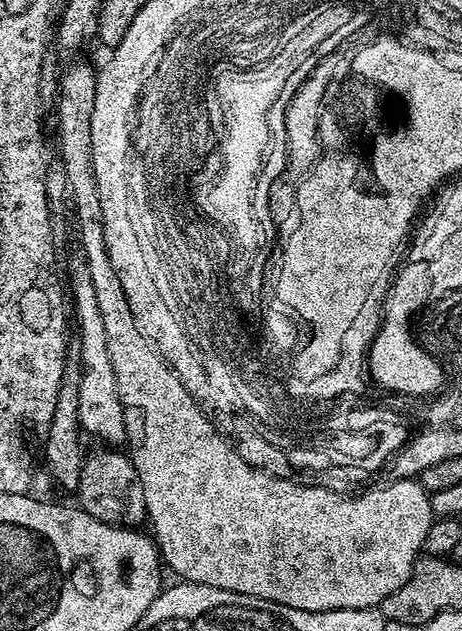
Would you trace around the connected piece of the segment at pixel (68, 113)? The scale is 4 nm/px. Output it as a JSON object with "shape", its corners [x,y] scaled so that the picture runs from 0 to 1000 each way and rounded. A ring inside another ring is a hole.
{"shape":[[[162,97],[141,108],[132,114],[130,127],[126,130],[121,168],[126,166],[126,236],[121,236],[121,246],[134,252],[139,258],[139,271],[145,274],[145,287],[149,290],[149,307],[156,311],[156,334],[169,339],[169,382],[167,387],[173,390],[177,403],[184,406],[184,414],[190,417],[193,437],[199,439],[199,453],[208,458],[210,487],[216,488],[216,498],[225,506],[227,532],[234,540],[234,561],[242,569],[242,583],[251,597],[251,616],[258,620],[260,642],[266,645],[266,661],[268,674],[273,675],[273,697],[271,700],[281,705],[277,712],[277,721],[281,727],[288,729],[294,750],[301,751],[303,765],[310,769],[312,775],[312,794],[316,796],[316,813],[320,818],[320,829],[333,834],[333,842],[329,840],[331,853],[338,856],[342,864],[342,872],[346,875],[346,886],[353,894],[359,892],[379,905],[381,910],[394,911],[396,919],[409,921],[413,924],[437,924],[446,930],[474,930],[481,937],[506,937],[515,943],[530,943],[535,946],[548,946],[558,952],[582,952],[589,956],[610,956],[617,962],[636,962],[643,968],[734,968],[736,965],[753,965],[755,962],[818,962],[825,956],[842,946],[848,940],[857,940],[857,933],[866,933],[866,927],[874,927],[887,919],[887,910],[896,905],[896,894],[907,884],[909,875],[913,873],[913,865],[918,864],[918,851],[926,851],[926,838],[937,832],[944,818],[937,813],[935,800],[931,799],[931,784],[924,783],[920,773],[905,759],[853,759],[844,762],[838,772],[810,772],[803,778],[792,778],[786,784],[766,784],[755,791],[749,784],[729,784],[723,778],[712,778],[706,772],[660,772],[654,765],[636,765],[634,758],[626,759],[602,759],[595,753],[582,753],[571,750],[563,743],[554,743],[545,737],[537,737],[537,731],[528,731],[528,724],[519,724],[511,718],[511,712],[502,704],[491,699],[483,689],[465,680],[461,662],[448,653],[439,651],[435,645],[429,643],[429,637],[416,631],[407,623],[407,616],[398,616],[398,610],[390,604],[390,597],[381,597],[381,591],[357,572],[346,566],[346,559],[338,559],[338,553],[327,547],[325,542],[312,534],[312,528],[303,528],[303,521],[294,515],[294,502],[286,502],[286,490],[277,483],[277,471],[268,471],[268,458],[260,453],[260,439],[251,439],[251,426],[242,426],[242,410],[234,407],[229,390],[225,388],[225,366],[221,363],[221,339],[216,338],[216,309],[208,306],[208,277],[199,268],[199,166],[208,166],[208,128],[212,127],[212,116],[206,101],[175,100],[175,97]]]}

